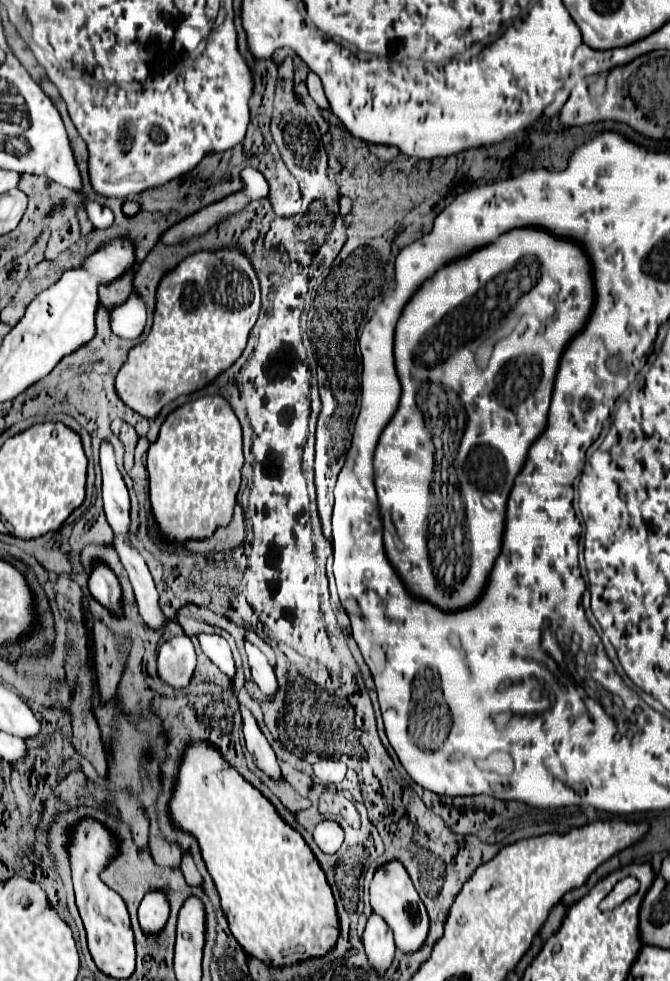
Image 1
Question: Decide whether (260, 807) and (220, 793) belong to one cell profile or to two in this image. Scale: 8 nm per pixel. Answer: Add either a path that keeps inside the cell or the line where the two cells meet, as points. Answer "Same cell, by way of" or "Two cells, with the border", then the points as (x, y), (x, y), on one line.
Same cell, by way of (241, 792)

